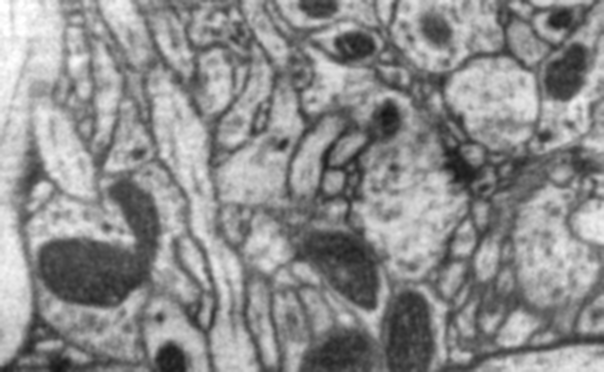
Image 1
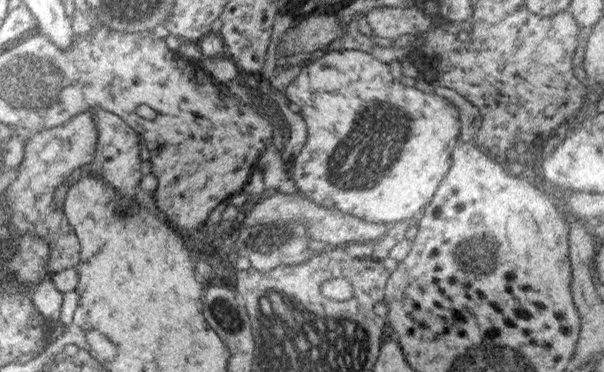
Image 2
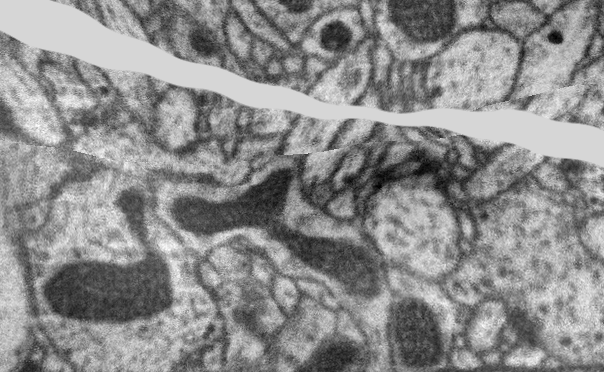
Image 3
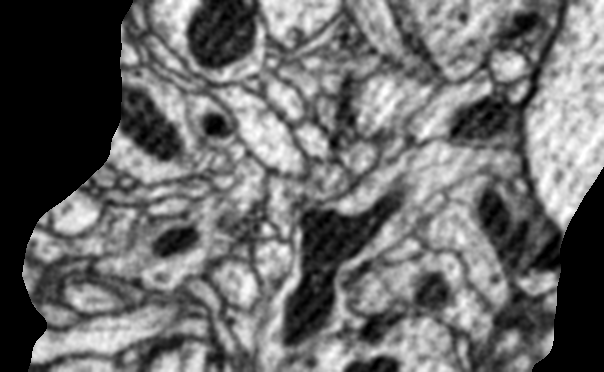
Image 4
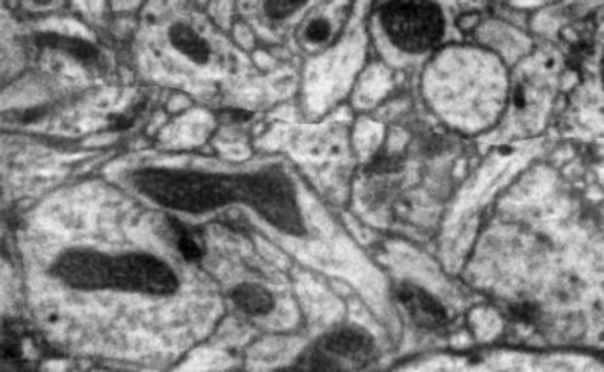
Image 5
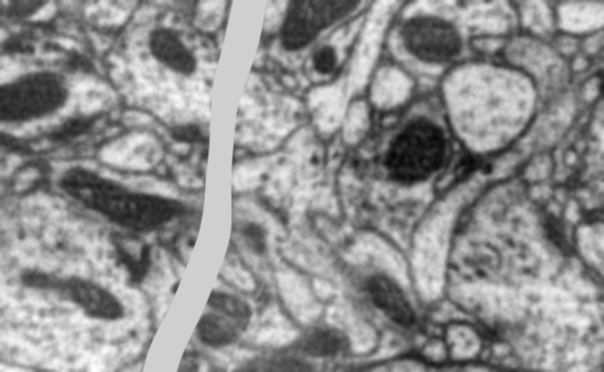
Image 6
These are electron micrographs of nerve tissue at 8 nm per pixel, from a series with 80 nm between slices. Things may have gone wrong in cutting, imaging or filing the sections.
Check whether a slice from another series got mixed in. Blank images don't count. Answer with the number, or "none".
2

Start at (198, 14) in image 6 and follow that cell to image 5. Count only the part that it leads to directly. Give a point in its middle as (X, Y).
(223, 10)

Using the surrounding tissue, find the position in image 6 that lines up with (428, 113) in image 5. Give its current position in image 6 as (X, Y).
(443, 130)

